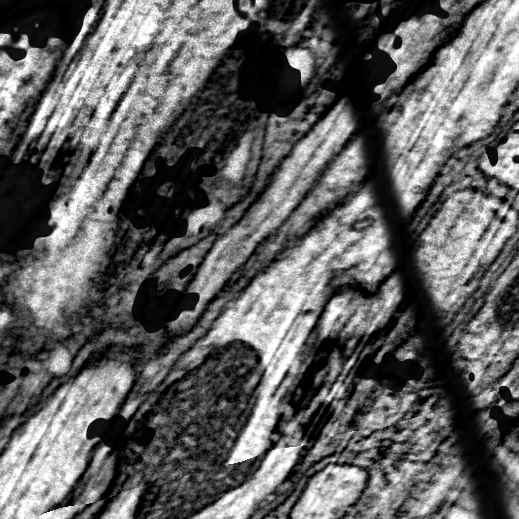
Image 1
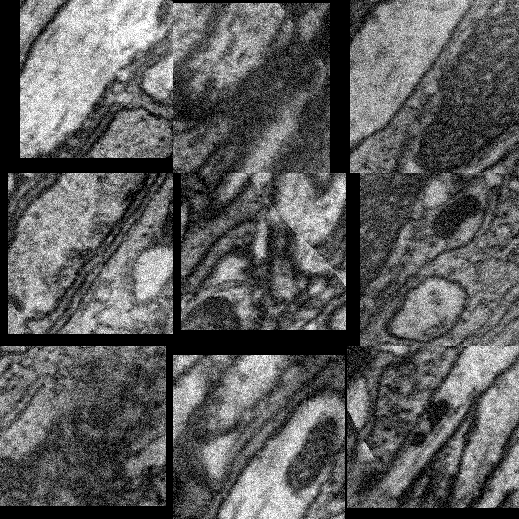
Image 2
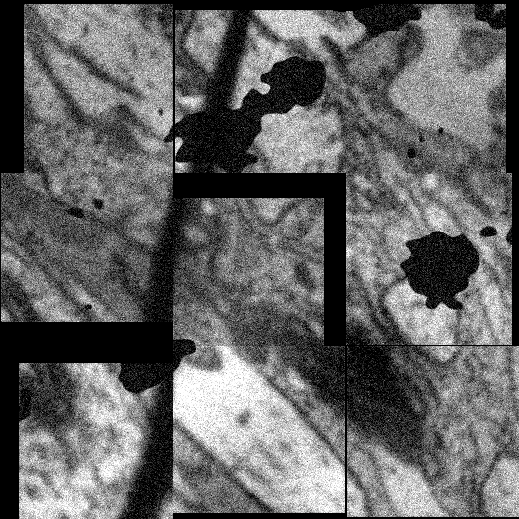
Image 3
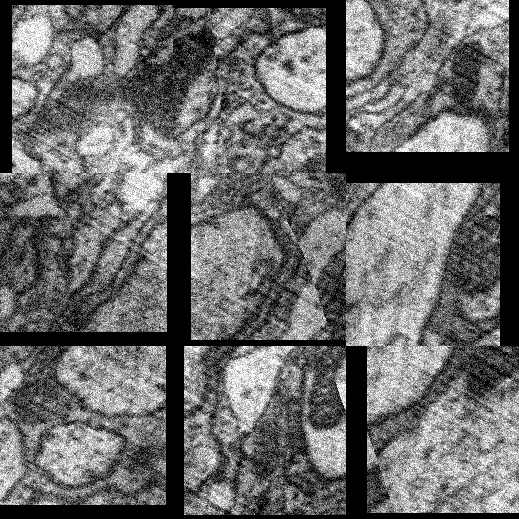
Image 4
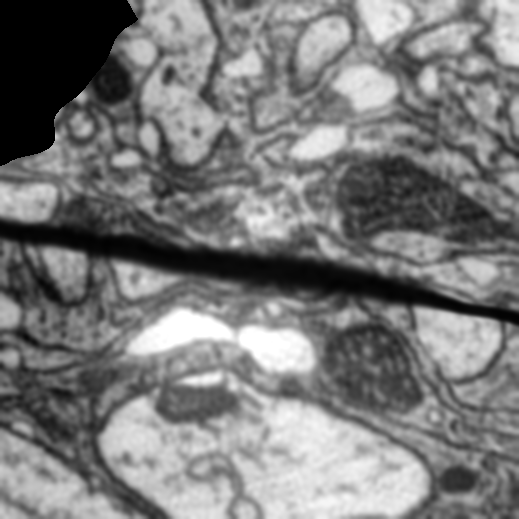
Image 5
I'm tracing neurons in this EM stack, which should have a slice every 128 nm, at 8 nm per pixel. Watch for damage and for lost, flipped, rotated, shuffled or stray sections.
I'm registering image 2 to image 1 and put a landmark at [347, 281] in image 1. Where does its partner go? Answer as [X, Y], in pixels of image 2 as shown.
[293, 214]

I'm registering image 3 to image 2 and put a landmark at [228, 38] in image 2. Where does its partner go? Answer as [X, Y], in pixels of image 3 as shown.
[26, 383]

